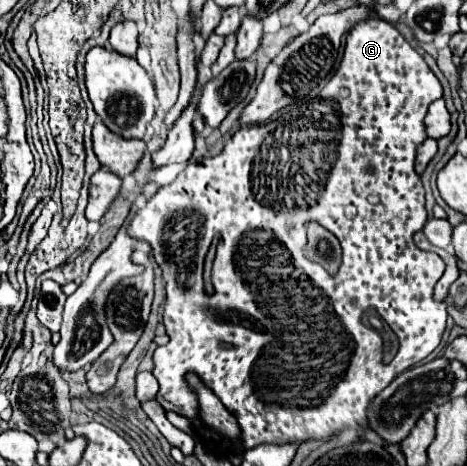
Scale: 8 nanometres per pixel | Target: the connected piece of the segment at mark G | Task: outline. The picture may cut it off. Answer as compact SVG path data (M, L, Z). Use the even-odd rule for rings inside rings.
M373 16L369 20L363 20L363 22L355 24L349 30L343 60L341 60L337 72L333 74L333 78L323 86L323 90L309 104L305 104L305 106L301 104L301 106L283 110L279 118L275 118L267 124L243 126L241 130L235 132L235 136L231 140L225 142L225 148L221 150L221 154L217 154L213 158L203 158L201 162L191 160L187 164L187 168L175 178L173 184L159 188L157 194L145 204L145 208L141 208L135 214L135 218L131 220L127 232L129 232L129 236L139 238L139 240L143 240L151 246L151 256L159 264L159 268L163 270L163 282L165 282L163 326L165 326L165 332L169 336L169 344L159 346L153 354L153 362L155 362L153 376L159 380L157 402L167 412L175 412L175 414L181 414L187 420L191 420L191 426L195 428L199 438L203 438L203 424L199 420L201 416L199 416L199 408L195 404L195 390L185 380L185 376L189 372L197 374L203 380L203 384L207 388L211 388L219 396L219 400L225 404L225 408L237 418L237 424L241 428L239 442L241 442L243 450L249 450L249 448L255 448L259 444L307 442L307 440L313 440L313 438L327 438L333 432L341 432L345 428L367 428L367 406L369 406L371 398L375 398L375 394L379 394L379 390L389 386L397 374L401 374L407 368L411 368L413 364L421 362L423 358L427 358L439 346L441 336L445 332L447 304L437 302L433 298L433 290L435 290L435 284L439 282L439 278L443 276L445 262L437 254L423 252L413 244L413 234L423 230L423 226L427 222L425 188L421 184L421 178L415 174L413 164L415 164L417 146L427 138L423 134L423 118L427 114L427 108L429 108L431 102L435 102L441 96L443 96L443 88L441 88L437 76L431 72L431 68L421 58L421 54L409 46L409 42L399 34L399 30L395 26L391 26L389 22L383 22L377 16ZM371 196L377 196L379 200L371 202L369 200ZM309 220L321 222L321 226L327 228L331 234L335 234L337 240L341 242L343 260L341 260L339 272L335 276L329 276L325 270L321 270L321 266L317 266L313 262L305 262L305 256L303 256L303 246L305 246L305 240L307 240L305 224ZM207 230L221 232L221 242L219 242L217 258L215 258L215 264L213 264L215 294L205 298L203 288L199 288L199 286L193 288L195 286L193 282L199 282L197 278L193 278L193 280L187 278L187 282L191 282L191 284L187 284L189 288L187 286L177 288L177 284L179 284L177 280L179 280L179 256L181 256L179 246L183 246L183 244L185 246L207 246ZM367 308L376 310L378 316L381 319L383 318L399 338L399 352L393 358L393 362L389 362L389 364L383 364L383 340L381 340L381 336L373 328L363 326L363 322L361 322L361 316Z

